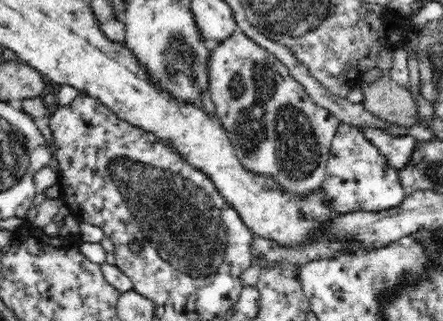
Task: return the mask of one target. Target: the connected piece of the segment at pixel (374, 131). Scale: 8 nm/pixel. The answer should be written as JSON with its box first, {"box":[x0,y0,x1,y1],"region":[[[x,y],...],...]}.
{"box":[358,126,417,169],"region":[[[374,126],[358,128],[394,169],[401,168],[409,162],[411,149],[417,142],[414,137],[392,136],[386,129]]]}

